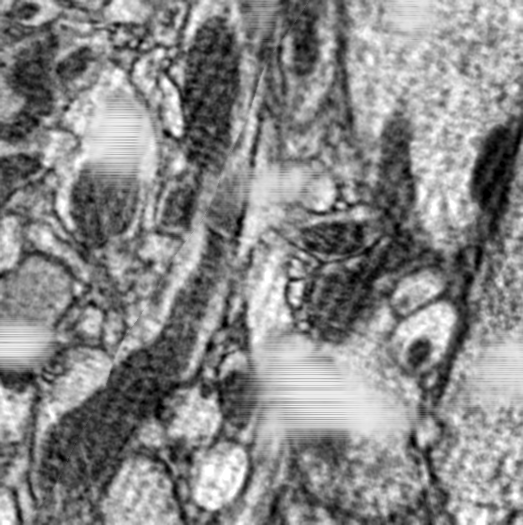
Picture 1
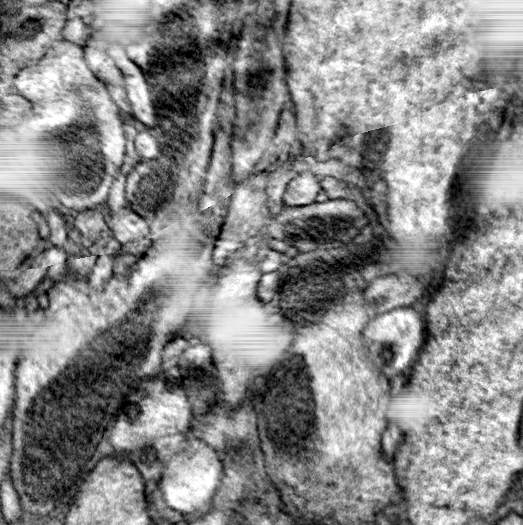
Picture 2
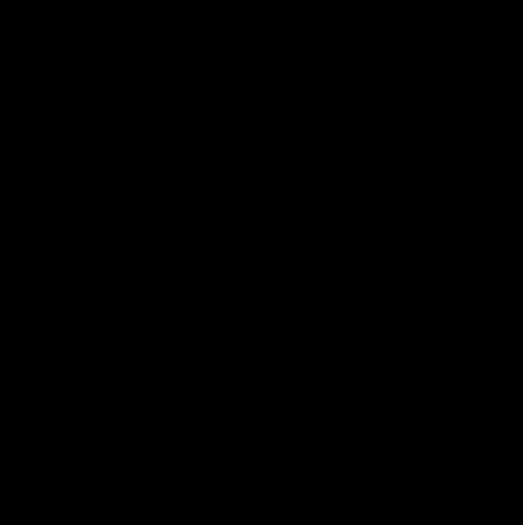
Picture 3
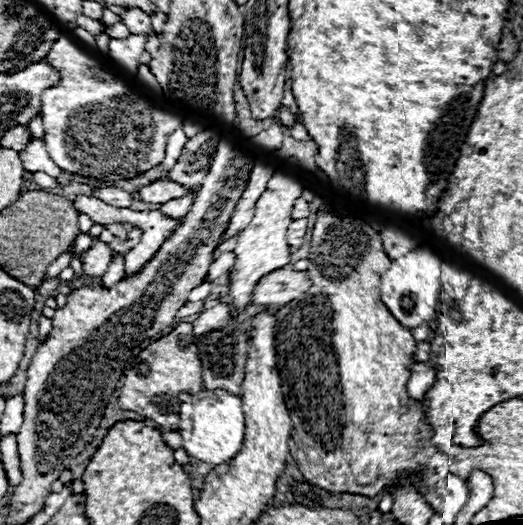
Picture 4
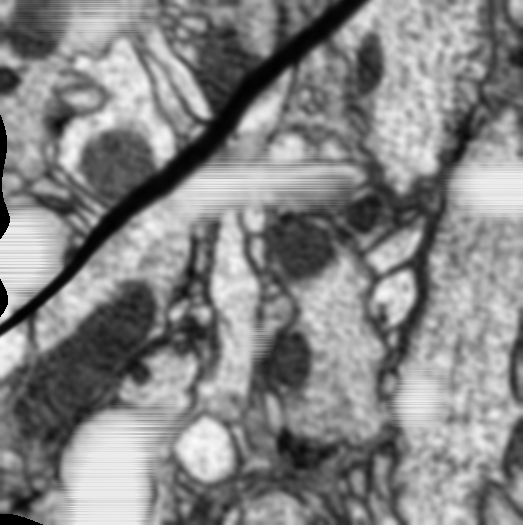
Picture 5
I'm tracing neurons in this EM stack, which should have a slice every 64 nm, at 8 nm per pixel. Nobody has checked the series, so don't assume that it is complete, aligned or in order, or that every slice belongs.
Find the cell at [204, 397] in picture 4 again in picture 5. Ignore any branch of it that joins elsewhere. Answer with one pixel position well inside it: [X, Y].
[209, 454]

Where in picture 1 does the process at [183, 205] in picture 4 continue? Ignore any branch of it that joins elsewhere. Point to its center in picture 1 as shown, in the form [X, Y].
[153, 274]

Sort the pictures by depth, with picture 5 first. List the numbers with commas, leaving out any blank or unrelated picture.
5, 2, 1, 4

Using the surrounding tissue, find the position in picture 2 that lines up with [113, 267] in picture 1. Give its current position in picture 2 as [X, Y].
[80, 220]

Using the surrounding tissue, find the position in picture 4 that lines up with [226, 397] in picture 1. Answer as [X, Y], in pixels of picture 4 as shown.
[206, 350]

